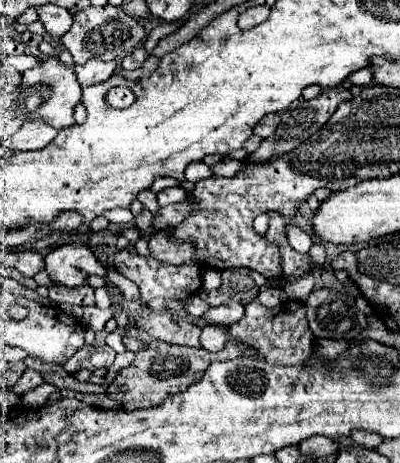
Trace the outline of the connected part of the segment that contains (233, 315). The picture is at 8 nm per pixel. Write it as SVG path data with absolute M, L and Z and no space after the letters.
M228 300L226 304L218 306L218 308L210 308L208 314L202 316L202 320L206 324L218 324L218 326L230 326L234 322L238 322L244 316L244 306L240 302Z

